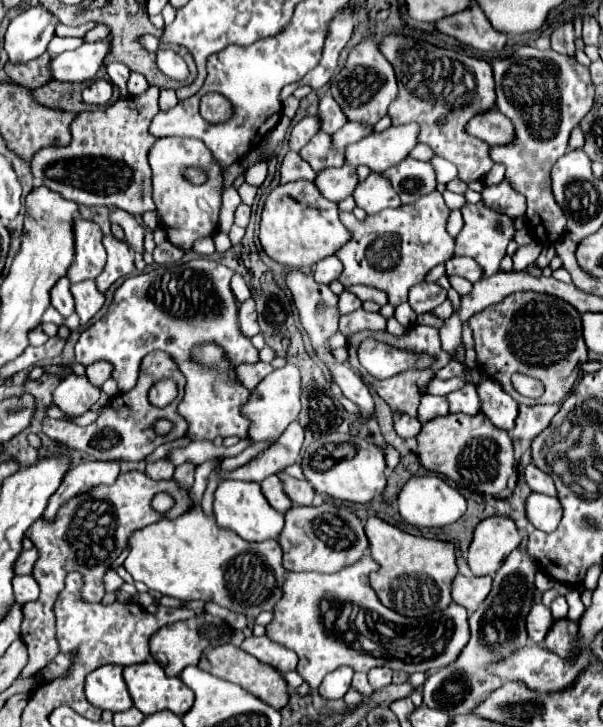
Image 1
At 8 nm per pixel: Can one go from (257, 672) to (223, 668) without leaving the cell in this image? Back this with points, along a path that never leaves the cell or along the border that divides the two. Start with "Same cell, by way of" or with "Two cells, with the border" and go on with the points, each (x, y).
Same cell, by way of (240, 661)

